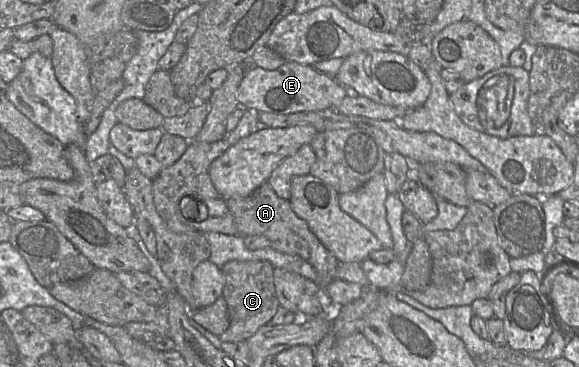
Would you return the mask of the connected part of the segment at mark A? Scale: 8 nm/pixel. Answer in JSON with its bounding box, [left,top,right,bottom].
[227,182,339,290]

